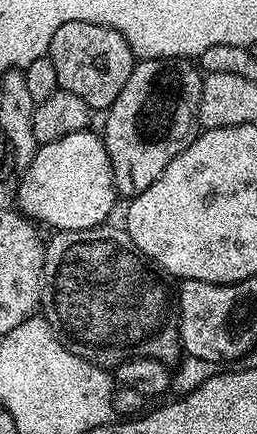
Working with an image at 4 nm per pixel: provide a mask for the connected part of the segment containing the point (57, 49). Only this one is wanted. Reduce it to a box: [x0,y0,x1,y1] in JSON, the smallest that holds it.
[47,20,135,112]

